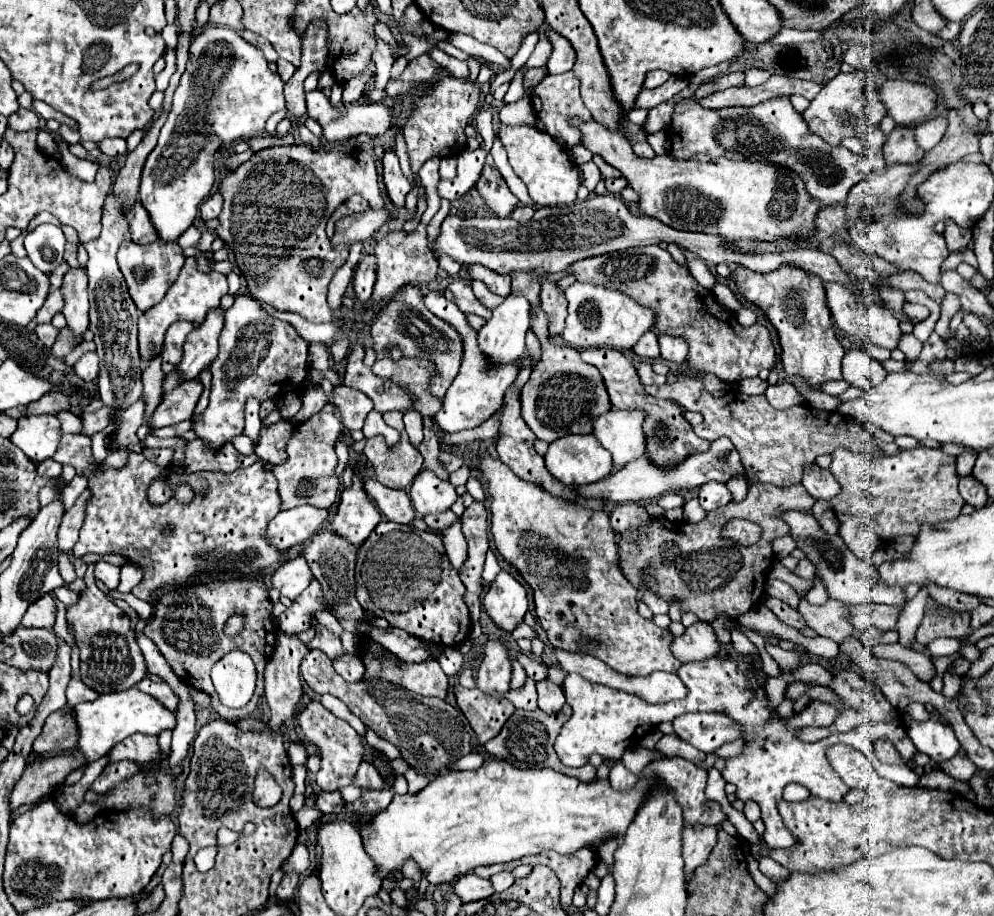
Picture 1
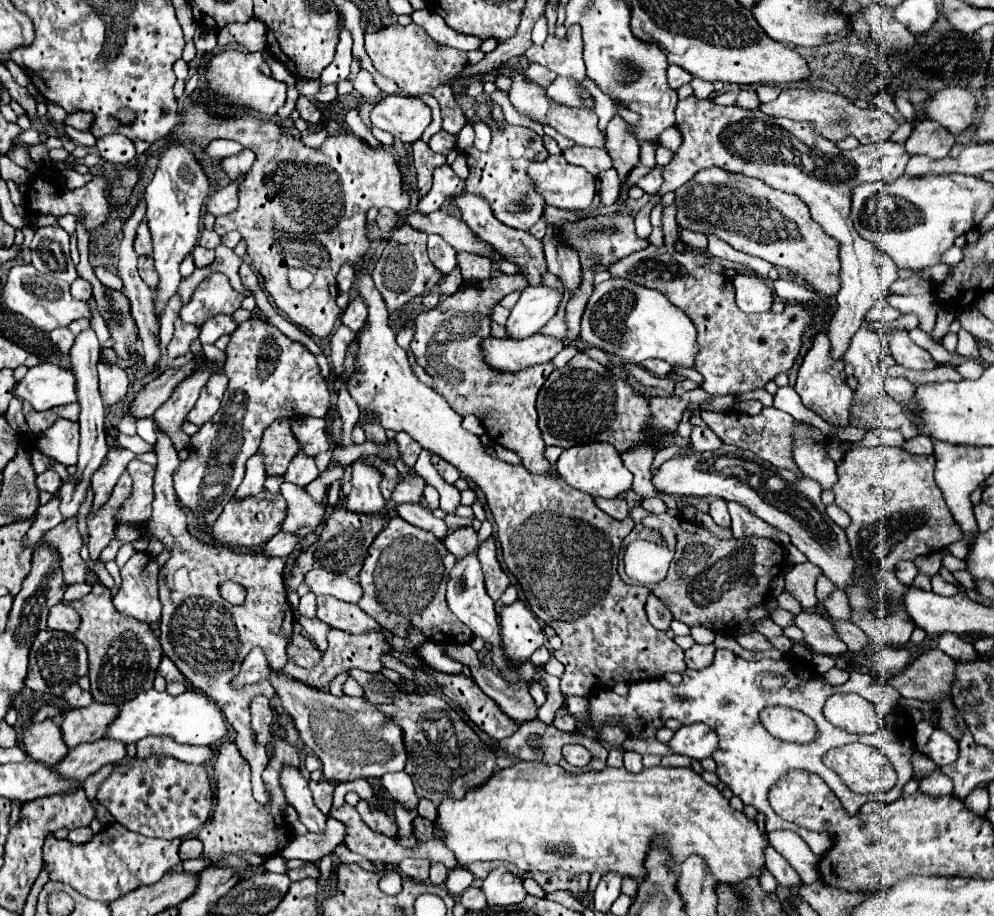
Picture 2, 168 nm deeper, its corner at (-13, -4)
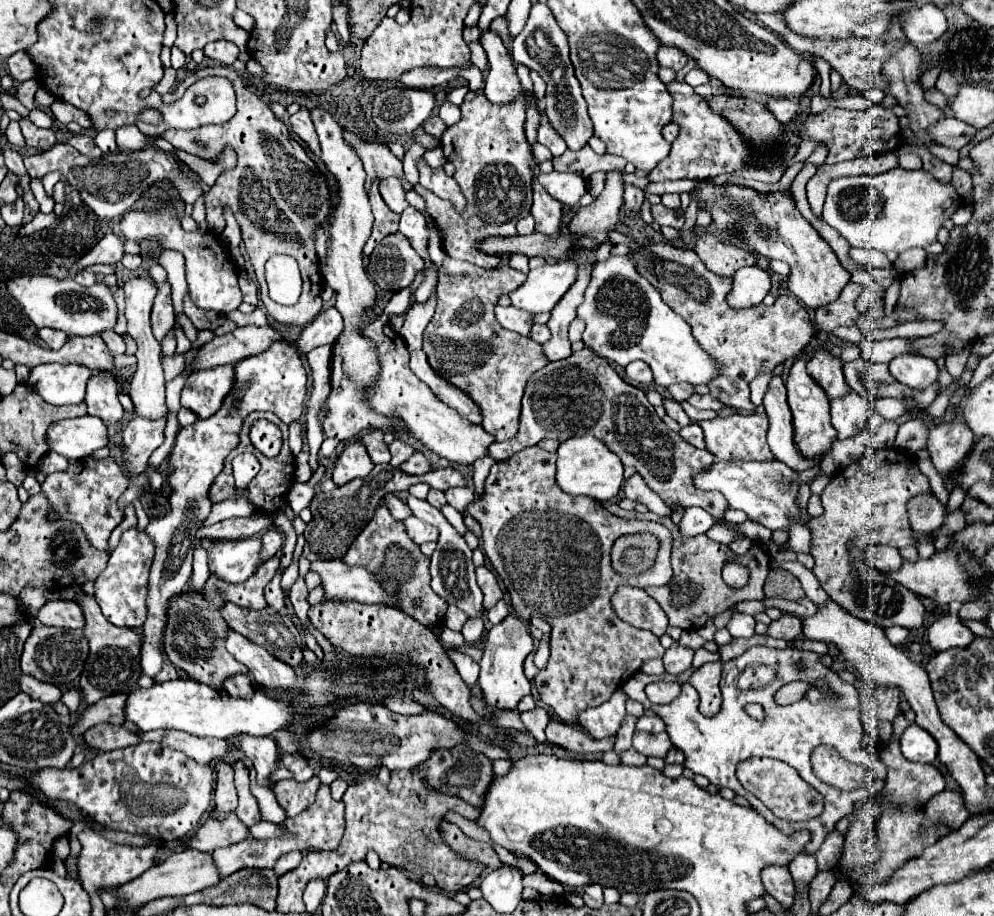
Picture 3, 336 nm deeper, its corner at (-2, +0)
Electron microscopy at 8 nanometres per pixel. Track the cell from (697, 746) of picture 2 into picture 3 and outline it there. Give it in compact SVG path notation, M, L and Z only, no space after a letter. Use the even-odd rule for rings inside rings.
M635 731L633 749L647 755L647 757L665 757L665 753L669 753L669 749L673 749L673 743L669 741L667 731L657 733L657 735Z

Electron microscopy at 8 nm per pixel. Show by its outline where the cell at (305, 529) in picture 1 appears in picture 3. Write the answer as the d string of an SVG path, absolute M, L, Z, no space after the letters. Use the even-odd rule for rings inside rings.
M237 539L215 541L209 551L209 571L223 577L229 583L247 581L261 563L261 539Z

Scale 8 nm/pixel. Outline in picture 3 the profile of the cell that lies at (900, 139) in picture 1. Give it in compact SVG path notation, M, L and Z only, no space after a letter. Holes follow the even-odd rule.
M941 119L937 121L935 125L931 125L927 129L929 137L937 143L937 145L945 145L945 147L951 147L951 149L961 149L963 145L969 143L969 137L975 133L977 129L963 123L963 121L957 121L957 119Z

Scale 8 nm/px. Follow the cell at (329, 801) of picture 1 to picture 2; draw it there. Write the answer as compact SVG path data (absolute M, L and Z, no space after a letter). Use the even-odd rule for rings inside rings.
M310 781L310 791L312 791L312 797L314 797L314 803L316 807L328 815L330 807L332 807L332 793L334 793L334 785L328 783L328 781Z

